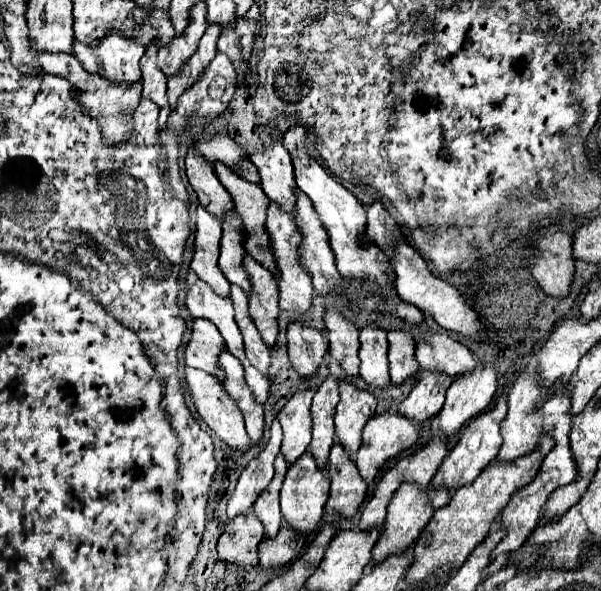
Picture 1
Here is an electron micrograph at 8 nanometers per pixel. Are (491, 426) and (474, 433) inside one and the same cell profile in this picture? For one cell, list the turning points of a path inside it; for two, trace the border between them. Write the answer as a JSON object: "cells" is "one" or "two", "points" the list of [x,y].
{"cells":"one","points":[[482,427]]}

